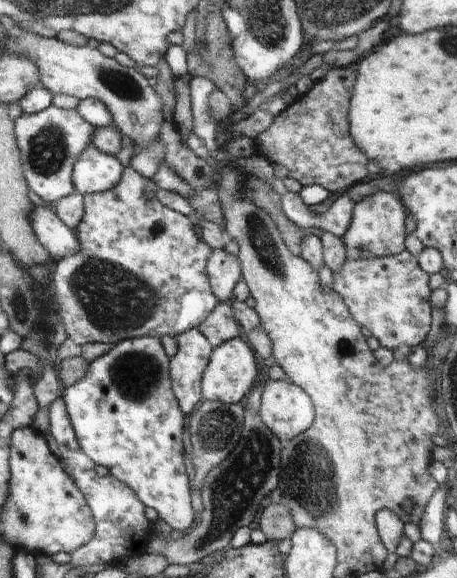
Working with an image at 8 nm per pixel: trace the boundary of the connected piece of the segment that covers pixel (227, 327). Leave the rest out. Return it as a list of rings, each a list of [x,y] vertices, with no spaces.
[[[230,301],[218,303],[213,313],[197,328],[214,348],[240,336],[240,327],[232,317],[232,303]]]

